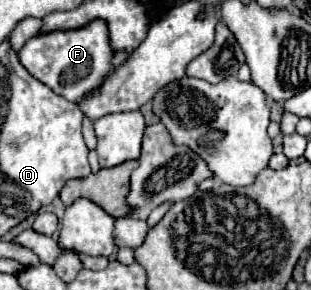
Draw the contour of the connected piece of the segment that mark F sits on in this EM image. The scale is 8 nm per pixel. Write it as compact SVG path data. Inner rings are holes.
M97 18L75 30L55 30L33 36L33 40L27 40L21 48L19 60L37 80L47 84L55 94L71 102L81 102L105 82L105 76L109 76L109 72L113 72L113 54L115 50L109 40L109 28L105 20Z

